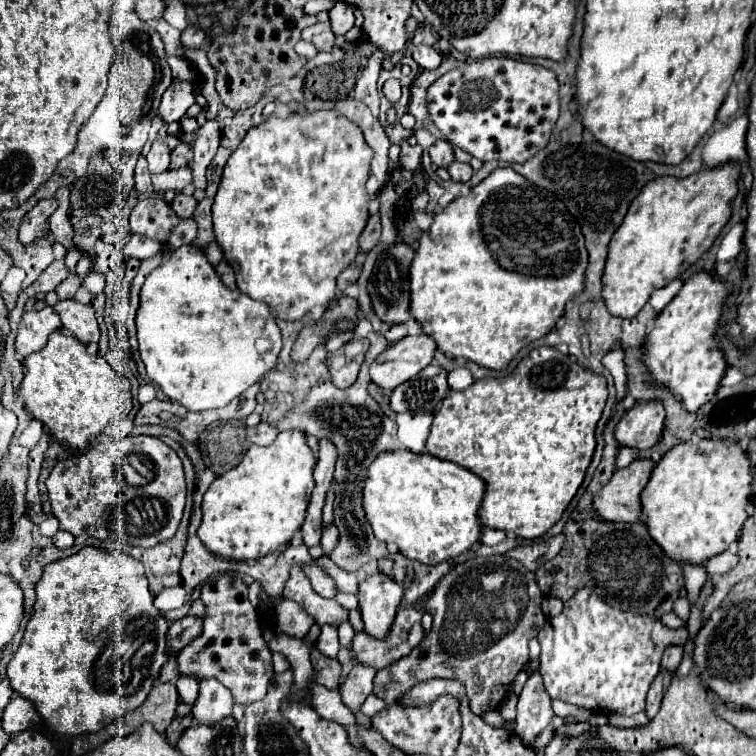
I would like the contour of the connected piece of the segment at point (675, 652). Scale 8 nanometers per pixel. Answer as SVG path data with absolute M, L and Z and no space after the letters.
M668 646L662 654L660 668L668 670L668 672L676 672L680 662L682 662L682 646Z

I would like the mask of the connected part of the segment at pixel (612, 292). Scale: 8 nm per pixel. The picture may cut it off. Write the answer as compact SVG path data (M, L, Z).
M730 162L688 178L656 178L644 186L608 244L602 300L612 316L632 318L638 314L654 290L678 278L710 250L730 220L738 170L738 164Z

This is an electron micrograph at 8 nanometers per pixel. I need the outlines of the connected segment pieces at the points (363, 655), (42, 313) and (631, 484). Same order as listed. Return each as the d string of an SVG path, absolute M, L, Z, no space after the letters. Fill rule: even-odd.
M402 606L390 630L392 634L386 640L374 640L372 636L368 638L366 632L358 632L352 642L352 654L356 662L362 666L372 666L374 670L382 670L404 658L424 638L420 618L420 608Z
M50 306L26 312L16 334L16 352L24 358L38 352L46 344L48 336L60 330L60 326L60 316Z
M634 460L628 468L616 470L612 480L594 496L594 512L604 522L634 524L642 516L640 492L654 470L652 460Z

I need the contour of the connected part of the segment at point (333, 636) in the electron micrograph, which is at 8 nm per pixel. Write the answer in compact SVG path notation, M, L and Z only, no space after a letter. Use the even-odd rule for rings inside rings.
M325 624L321 626L321 633L314 646L329 658L336 658L338 654L338 630Z

